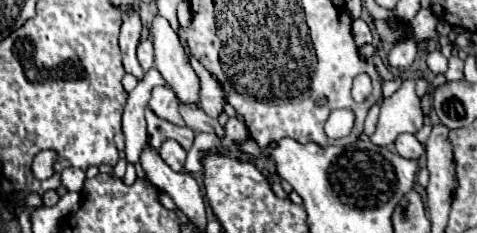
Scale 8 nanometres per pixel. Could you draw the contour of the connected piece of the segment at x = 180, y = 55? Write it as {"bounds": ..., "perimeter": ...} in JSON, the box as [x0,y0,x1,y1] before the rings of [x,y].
{"bounds":[150,16,200,104],"perimeter":[[[162,16],[154,18],[150,32],[154,36],[154,66],[158,66],[158,72],[164,76],[182,104],[198,104],[200,78],[192,70],[176,32]]]}

